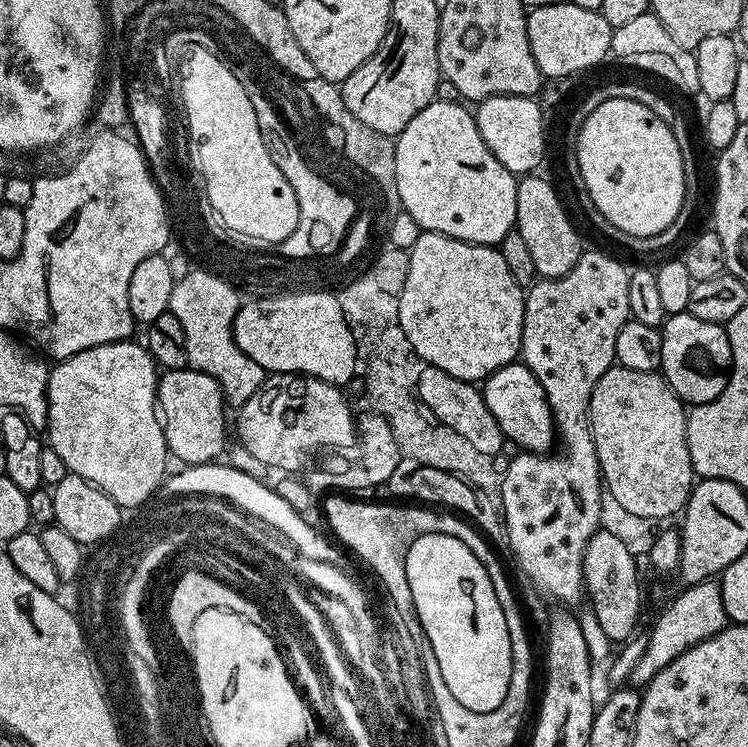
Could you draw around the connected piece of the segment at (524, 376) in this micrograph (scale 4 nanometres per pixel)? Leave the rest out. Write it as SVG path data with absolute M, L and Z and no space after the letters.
M522 362L502 366L493 376L483 381L482 391L486 406L490 406L490 414L494 414L505 437L514 439L525 452L548 454L553 451L558 440L556 423L552 420L552 411L542 386L528 367Z

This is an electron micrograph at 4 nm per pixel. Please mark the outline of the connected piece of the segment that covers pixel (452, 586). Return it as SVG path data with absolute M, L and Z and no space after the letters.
M426 533L420 536L422 544L408 564L412 591L416 596L421 617L426 629L446 630L446 660L448 660L448 680L446 686L460 700L474 710L495 710L506 698L510 684L510 637L504 632L505 608L499 604L488 576L480 572L480 564L456 544L456 540L444 540L438 533Z

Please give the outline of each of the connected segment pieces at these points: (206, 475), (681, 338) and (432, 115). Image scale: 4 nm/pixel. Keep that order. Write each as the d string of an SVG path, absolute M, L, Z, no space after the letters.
M220 462L193 464L181 467L179 470L181 472L173 471L160 485L158 492L161 497L163 495L164 498L219 497L249 517L255 518L261 525L275 530L292 548L298 550L303 559L330 563L338 570L347 573L353 571L351 562L342 554L344 552L335 543L332 545L326 537L320 536L324 534L317 529L306 526L306 522L302 522L302 518L298 518L298 514L290 510L290 502L286 502L276 493L275 487L268 485L267 488L262 481L255 480L250 473L239 472L236 468L223 468Z
M674 312L660 328L662 334L662 362L660 372L681 400L692 406L717 400L726 390L732 372L732 351L725 325L702 322L694 314Z
M435 99L410 118L410 122L395 137L396 173L398 174L398 198L400 208L418 222L426 232L440 232L468 244L499 245L506 234L516 226L517 177L482 142L482 134L476 125L475 115L463 108L460 102L442 102Z

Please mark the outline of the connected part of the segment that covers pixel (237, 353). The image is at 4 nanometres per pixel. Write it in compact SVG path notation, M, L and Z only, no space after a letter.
M198 268L177 279L171 290L169 311L178 318L185 335L189 367L210 374L224 392L225 401L234 408L246 403L264 384L264 368L248 358L237 346L233 322L242 298L235 285L205 268Z

